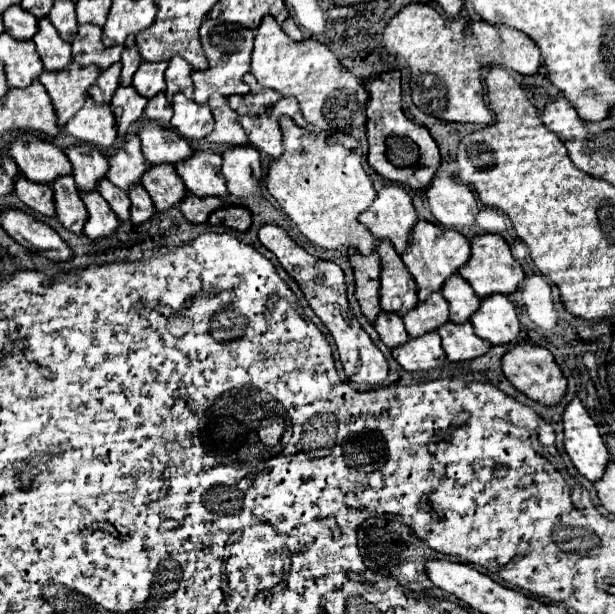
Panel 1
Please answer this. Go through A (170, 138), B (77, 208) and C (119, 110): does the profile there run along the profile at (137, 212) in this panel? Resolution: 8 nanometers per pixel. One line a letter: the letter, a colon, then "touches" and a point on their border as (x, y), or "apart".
A: apart
B: apart
C: apart

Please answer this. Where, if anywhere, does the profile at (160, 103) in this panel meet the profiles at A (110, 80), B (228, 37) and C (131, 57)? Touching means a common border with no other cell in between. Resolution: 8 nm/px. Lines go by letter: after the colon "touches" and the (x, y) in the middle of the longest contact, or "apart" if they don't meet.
A: apart
B: apart
C: apart

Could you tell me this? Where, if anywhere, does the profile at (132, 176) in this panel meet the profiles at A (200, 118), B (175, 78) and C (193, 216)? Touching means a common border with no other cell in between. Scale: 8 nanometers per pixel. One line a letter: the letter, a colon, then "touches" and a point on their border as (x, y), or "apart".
A: apart
B: apart
C: apart

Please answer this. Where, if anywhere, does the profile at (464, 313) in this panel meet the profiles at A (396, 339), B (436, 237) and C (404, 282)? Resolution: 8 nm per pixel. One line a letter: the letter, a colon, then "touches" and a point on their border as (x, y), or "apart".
A: apart
B: touches (447, 280)
C: apart

